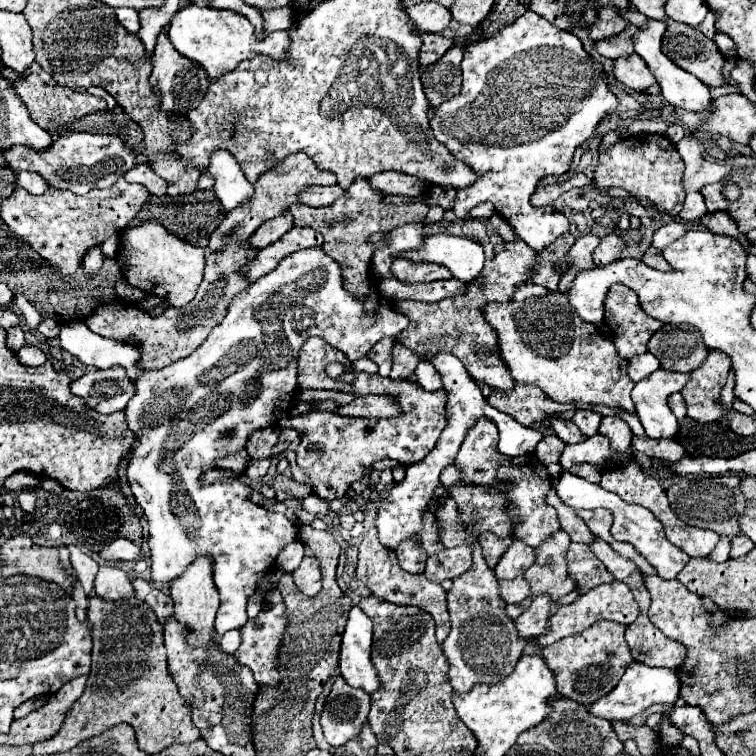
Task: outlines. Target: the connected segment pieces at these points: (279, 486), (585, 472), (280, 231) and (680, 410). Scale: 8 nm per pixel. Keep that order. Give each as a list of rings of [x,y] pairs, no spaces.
[[[276,475],[272,481],[272,487],[276,491],[276,499],[278,501],[286,501],[286,499],[306,499],[312,491],[306,485],[296,483],[294,479],[288,479],[286,475]]]
[[[582,463],[582,465],[574,465],[570,467],[570,473],[586,479],[586,481],[592,481],[592,483],[600,483],[600,467],[596,465],[590,465],[590,463]]]
[[[280,215],[272,221],[266,221],[252,237],[250,237],[250,247],[258,247],[264,249],[270,243],[278,241],[286,231],[292,229],[292,217],[290,215]]]
[[[676,393],[676,395],[670,395],[670,399],[668,399],[668,405],[670,405],[672,413],[676,415],[676,419],[682,419],[682,417],[686,417],[686,403],[684,403],[684,397],[682,397],[680,393]]]

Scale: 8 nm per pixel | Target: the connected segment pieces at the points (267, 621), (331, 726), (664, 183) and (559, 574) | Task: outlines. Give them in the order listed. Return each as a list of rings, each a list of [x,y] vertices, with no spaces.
[[[264,605],[264,609],[258,613],[258,617],[248,619],[248,623],[240,629],[242,633],[242,643],[240,647],[232,653],[232,657],[248,667],[254,673],[256,683],[260,685],[276,685],[278,683],[278,669],[276,669],[276,651],[280,643],[280,635],[284,633],[286,619],[284,619],[284,605]]]
[[[338,677],[332,685],[330,695],[326,697],[324,711],[320,717],[320,725],[324,731],[324,739],[332,747],[340,747],[360,731],[360,723],[368,719],[370,711],[370,695],[366,691],[348,687],[342,677]]]
[[[640,133],[628,139],[618,137],[614,143],[602,143],[602,147],[600,163],[594,169],[594,187],[602,195],[608,195],[610,187],[622,187],[632,197],[638,197],[640,205],[658,213],[670,213],[678,203],[684,203],[684,161],[666,135]]]
[[[556,531],[544,543],[536,547],[536,561],[526,571],[526,579],[530,583],[530,597],[518,603],[522,609],[528,609],[532,599],[540,593],[550,595],[552,601],[568,595],[574,589],[572,579],[566,575],[566,551],[570,545],[570,537],[566,531]]]

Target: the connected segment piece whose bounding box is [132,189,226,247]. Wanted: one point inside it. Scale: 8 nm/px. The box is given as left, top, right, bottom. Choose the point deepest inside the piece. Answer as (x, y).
(193, 217)

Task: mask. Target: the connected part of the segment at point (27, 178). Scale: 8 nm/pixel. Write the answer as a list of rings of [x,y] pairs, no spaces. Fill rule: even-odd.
[[[24,171],[24,173],[16,175],[16,187],[22,187],[32,195],[40,195],[48,189],[48,183],[44,183],[44,179],[40,179],[40,175]]]

